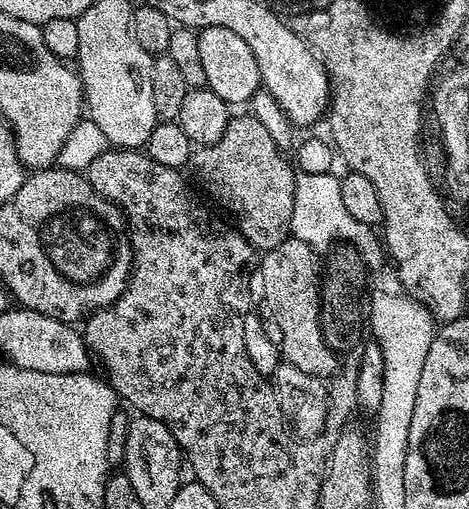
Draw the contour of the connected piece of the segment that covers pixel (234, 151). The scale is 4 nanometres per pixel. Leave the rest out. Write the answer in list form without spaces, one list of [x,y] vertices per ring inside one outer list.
[[[252,114],[234,115],[222,137],[194,151],[191,168],[201,175],[203,183],[217,200],[229,204],[237,215],[235,227],[255,250],[271,251],[290,239],[295,168],[285,161],[286,153],[271,138],[267,127]]]

